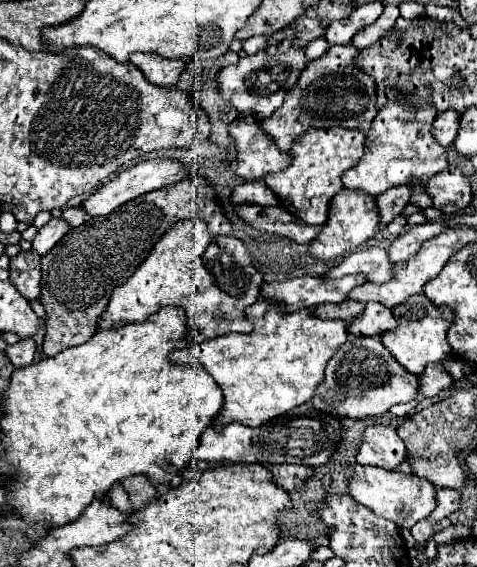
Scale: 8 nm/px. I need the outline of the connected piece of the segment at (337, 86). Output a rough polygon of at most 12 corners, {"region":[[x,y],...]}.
{"region":[[334,45],[260,127],[288,153],[308,129],[368,133],[374,79]]}

